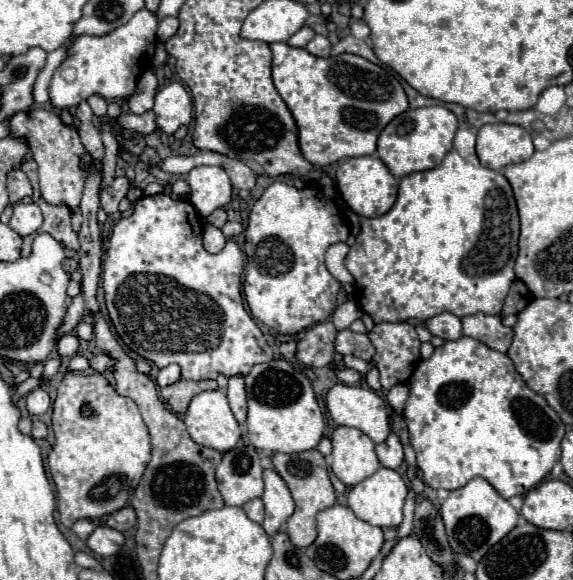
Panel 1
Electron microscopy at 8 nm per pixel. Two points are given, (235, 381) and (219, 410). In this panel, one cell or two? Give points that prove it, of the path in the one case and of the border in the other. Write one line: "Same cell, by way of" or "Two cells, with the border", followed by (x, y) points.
Two cells, with the border (227, 393), (227, 399), (230, 408), (232, 409), (232, 412), (234, 413), (236, 420), (243, 427)

